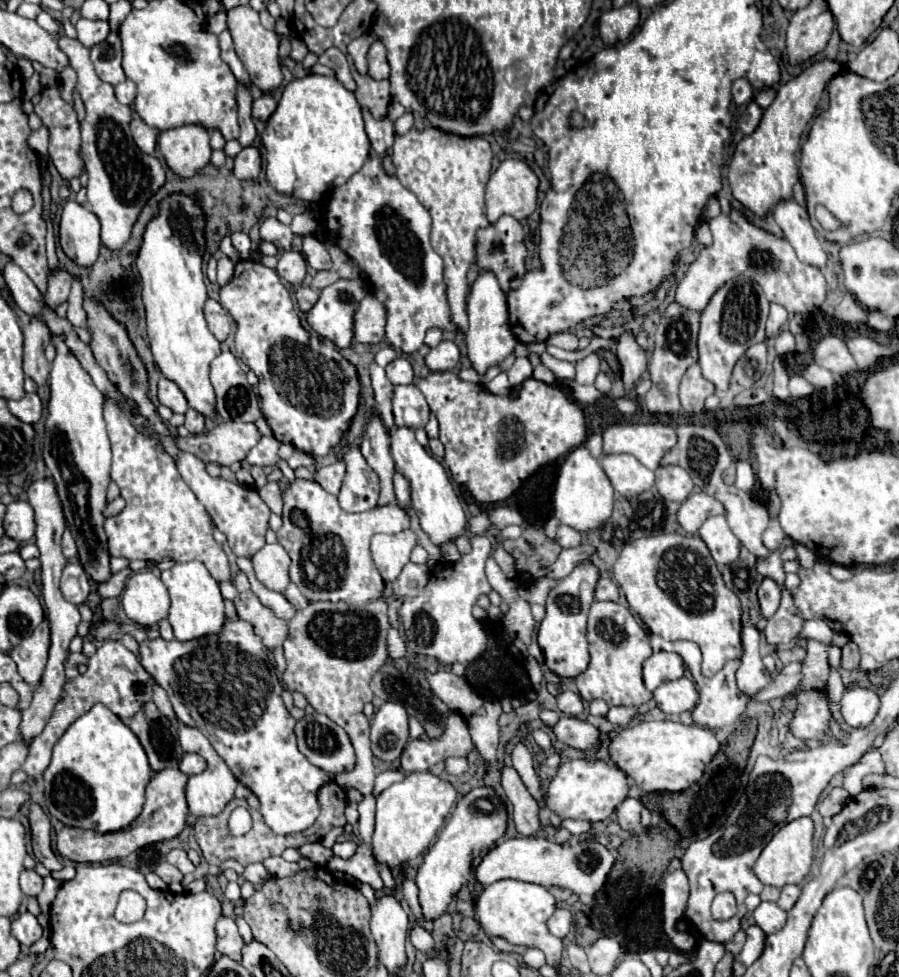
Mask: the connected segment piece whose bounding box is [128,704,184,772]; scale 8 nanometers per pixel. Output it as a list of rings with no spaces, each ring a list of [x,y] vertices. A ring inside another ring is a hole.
[[[146,704],[142,712],[128,720],[128,728],[138,736],[152,772],[178,768],[184,756],[184,750],[178,742],[178,732],[172,728],[172,724],[168,724],[166,718],[160,716],[154,704]]]

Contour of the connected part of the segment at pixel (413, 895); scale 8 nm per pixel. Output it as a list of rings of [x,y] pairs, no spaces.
[[[404,880],[404,884],[402,884],[402,896],[404,896],[404,900],[408,902],[408,906],[410,906],[410,910],[412,910],[412,914],[414,914],[414,918],[422,924],[422,928],[424,930],[428,930],[430,934],[432,934],[432,928],[434,928],[434,922],[430,922],[430,920],[426,920],[424,916],[422,916],[422,908],[420,908],[420,902],[418,902],[418,886],[414,884],[414,882],[410,882],[410,880]]]

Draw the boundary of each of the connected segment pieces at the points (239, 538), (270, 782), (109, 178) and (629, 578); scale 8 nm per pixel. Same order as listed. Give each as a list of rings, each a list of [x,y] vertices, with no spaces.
[[[160,436],[158,444],[166,454],[170,454],[176,460],[176,468],[178,468],[182,480],[192,488],[192,492],[204,504],[204,508],[210,514],[210,518],[214,520],[214,524],[226,536],[230,550],[236,556],[252,560],[252,556],[266,544],[264,536],[266,536],[268,518],[270,518],[270,508],[264,504],[264,500],[258,496],[258,492],[254,488],[244,488],[244,486],[230,482],[230,480],[224,480],[224,478],[212,478],[206,472],[206,464],[200,458],[196,458],[194,454],[182,452],[174,444],[172,436]]]
[[[244,620],[226,622],[224,632],[218,636],[206,636],[190,642],[166,642],[162,638],[156,638],[144,640],[140,644],[140,662],[144,668],[148,668],[148,672],[152,672],[156,682],[170,696],[178,720],[186,726],[198,728],[204,732],[204,736],[208,736],[210,744],[228,764],[238,782],[248,786],[260,798],[260,812],[272,832],[292,834],[302,832],[314,824],[320,812],[316,794],[324,784],[332,782],[334,776],[310,764],[308,758],[298,750],[294,734],[296,720],[290,716],[280,698],[282,686],[276,678],[274,666],[266,658],[266,648],[254,634],[252,626]]]
[[[68,36],[58,38],[58,48],[70,58],[70,66],[78,74],[76,88],[86,106],[86,118],[82,120],[82,152],[88,170],[88,208],[102,224],[102,244],[110,250],[122,250],[142,208],[164,186],[166,170],[162,170],[156,156],[142,154],[134,144],[128,128],[132,110],[130,106],[122,106],[114,96],[114,88],[96,76],[90,50]]]
[[[672,532],[632,540],[624,546],[614,564],[614,578],[624,590],[630,608],[642,618],[642,622],[648,626],[652,634],[662,636],[664,640],[690,640],[700,646],[704,656],[702,676],[710,678],[716,672],[720,672],[728,660],[742,658],[740,602],[736,594],[730,588],[726,588],[722,574],[700,536],[682,536],[678,532]]]

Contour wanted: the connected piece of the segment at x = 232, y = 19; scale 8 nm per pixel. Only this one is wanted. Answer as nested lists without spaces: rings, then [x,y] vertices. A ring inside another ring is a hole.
[[[240,6],[228,10],[228,30],[232,32],[236,54],[242,60],[244,68],[250,74],[250,80],[256,88],[260,88],[264,94],[274,94],[282,84],[282,70],[280,70],[280,56],[278,56],[278,36],[270,30],[266,30],[260,24],[258,12],[250,6]]]

